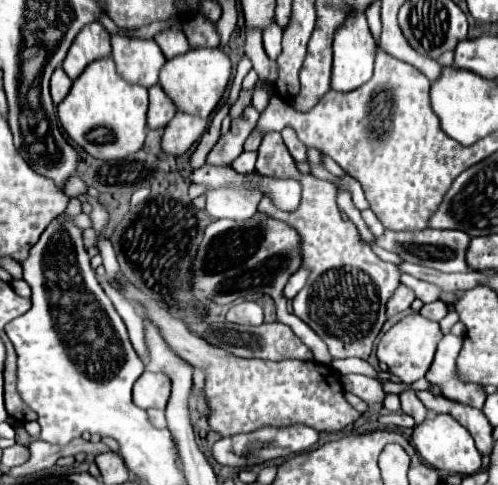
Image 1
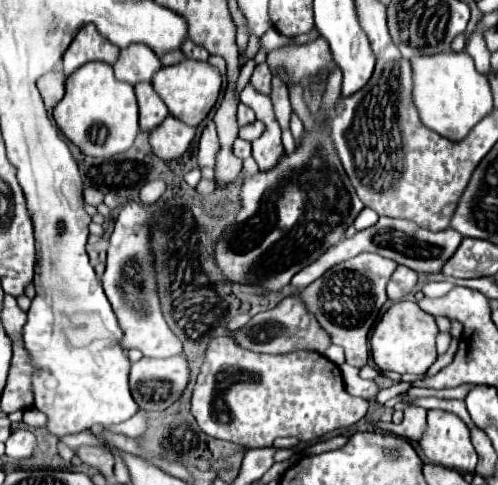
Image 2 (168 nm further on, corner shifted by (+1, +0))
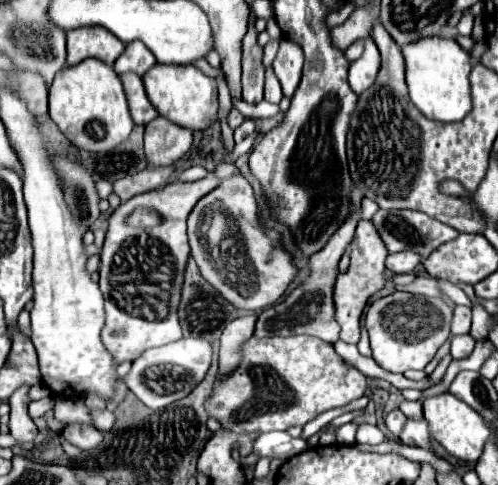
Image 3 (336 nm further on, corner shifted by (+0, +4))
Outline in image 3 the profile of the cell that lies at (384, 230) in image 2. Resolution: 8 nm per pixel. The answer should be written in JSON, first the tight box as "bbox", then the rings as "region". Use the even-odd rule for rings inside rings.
{"bbox":[371,210,459,264],"region":[[[379,210],[371,222],[375,224],[381,240],[385,242],[385,246],[391,254],[411,250],[411,252],[421,256],[421,264],[431,256],[433,250],[437,250],[437,246],[459,236],[459,232],[455,228],[441,224],[441,222],[437,222],[437,220],[429,218],[427,214],[417,212],[417,210]]]}

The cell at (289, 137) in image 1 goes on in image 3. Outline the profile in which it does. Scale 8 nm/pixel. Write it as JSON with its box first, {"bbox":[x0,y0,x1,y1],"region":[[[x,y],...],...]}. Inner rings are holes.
{"bbox":[265,68,283,104],"region":[[[269,68],[267,74],[265,74],[265,100],[271,102],[271,104],[279,104],[281,98],[283,98],[283,92],[281,92],[279,80],[277,80],[277,76],[273,74],[273,70]]]}

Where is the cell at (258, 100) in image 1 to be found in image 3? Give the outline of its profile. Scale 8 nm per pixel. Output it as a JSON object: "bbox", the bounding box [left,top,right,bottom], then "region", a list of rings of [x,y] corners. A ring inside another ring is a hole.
{"bbox":[333,220,387,344],"region":[[[361,220],[357,230],[355,230],[355,238],[351,242],[351,266],[347,268],[347,272],[339,272],[335,288],[333,288],[333,304],[335,304],[335,320],[341,326],[341,340],[347,344],[357,344],[361,338],[361,316],[363,310],[367,306],[367,300],[379,292],[385,282],[387,282],[387,268],[385,268],[385,258],[387,258],[387,250],[385,244],[381,242],[381,236],[377,234],[377,230],[373,230],[371,222]]]}

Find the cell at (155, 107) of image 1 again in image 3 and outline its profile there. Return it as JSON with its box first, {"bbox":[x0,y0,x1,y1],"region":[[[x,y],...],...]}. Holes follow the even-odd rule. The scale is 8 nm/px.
{"bbox":[121,74,159,126],"region":[[[121,74],[121,82],[125,86],[129,110],[131,110],[131,116],[133,116],[135,124],[143,124],[145,126],[153,118],[159,116],[159,112],[155,110],[155,106],[147,98],[143,80],[137,74]]]}

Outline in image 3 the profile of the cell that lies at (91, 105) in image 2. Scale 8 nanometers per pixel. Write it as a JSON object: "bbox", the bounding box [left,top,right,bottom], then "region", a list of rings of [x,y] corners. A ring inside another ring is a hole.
{"bbox":[49,58,135,152],"region":[[[87,58],[85,62],[73,68],[67,66],[61,70],[61,74],[57,74],[49,88],[49,116],[71,144],[75,144],[79,150],[91,152],[113,150],[129,138],[135,126],[121,78],[113,66],[97,58]]]}

